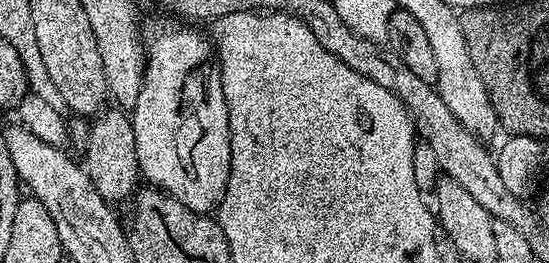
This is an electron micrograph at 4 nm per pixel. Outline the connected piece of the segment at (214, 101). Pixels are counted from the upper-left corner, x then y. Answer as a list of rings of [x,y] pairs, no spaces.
[[[162,32],[148,44],[140,96],[132,111],[138,170],[143,181],[180,201],[188,210],[210,214],[222,203],[230,177],[230,123],[222,94],[222,81],[206,69],[211,51],[192,32]]]

